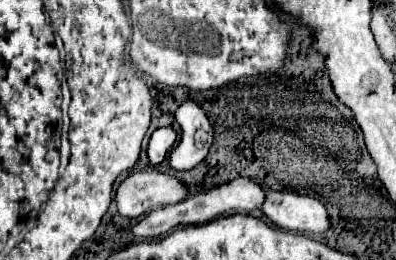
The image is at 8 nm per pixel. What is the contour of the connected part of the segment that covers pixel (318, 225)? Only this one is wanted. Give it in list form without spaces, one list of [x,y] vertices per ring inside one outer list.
[[[269,191],[263,213],[285,231],[321,235],[331,229],[331,217],[325,205],[309,195]]]

